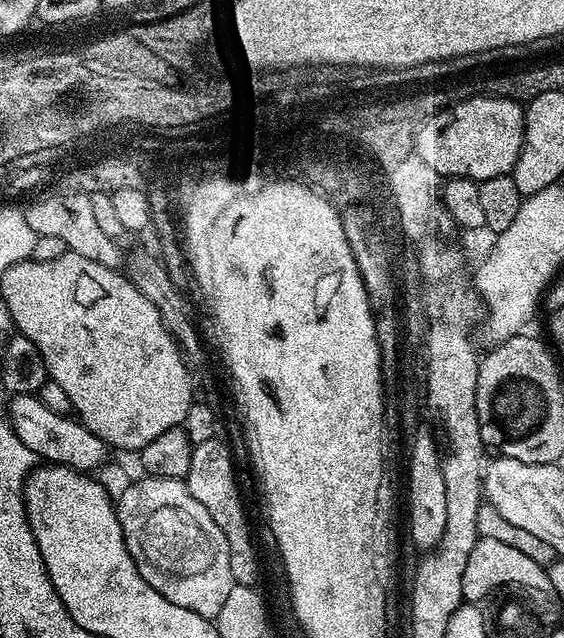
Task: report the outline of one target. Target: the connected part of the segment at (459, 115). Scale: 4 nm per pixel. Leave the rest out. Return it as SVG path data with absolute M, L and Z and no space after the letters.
M481 96L462 100L444 111L437 112L432 126L418 131L414 154L429 171L432 169L434 173L441 174L441 179L472 178L475 182L482 183L494 176L511 174L523 143L524 106L510 98Z

